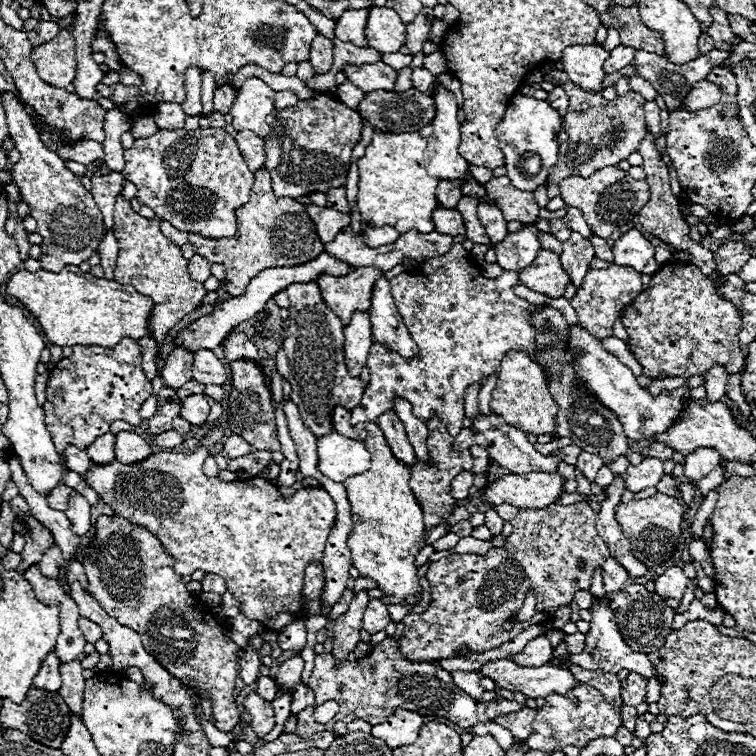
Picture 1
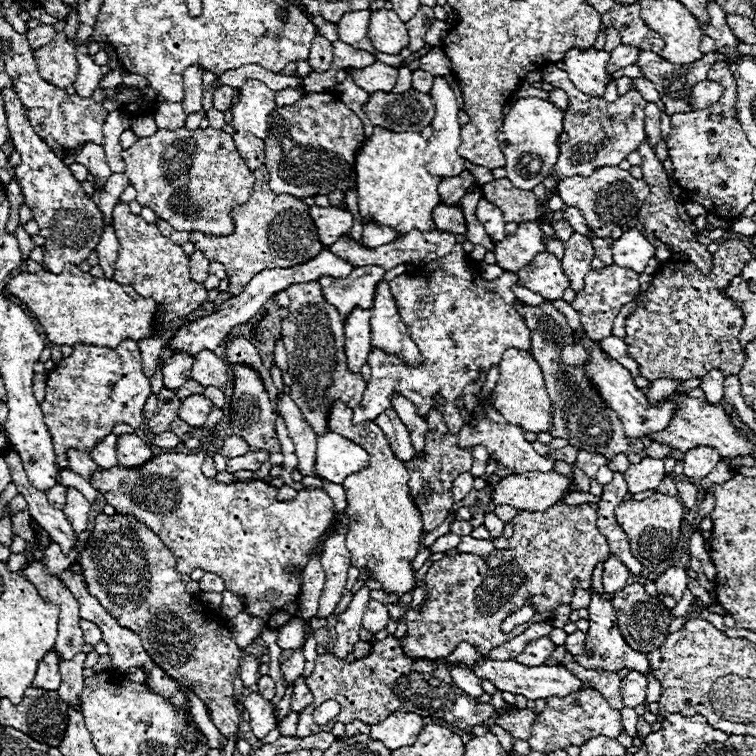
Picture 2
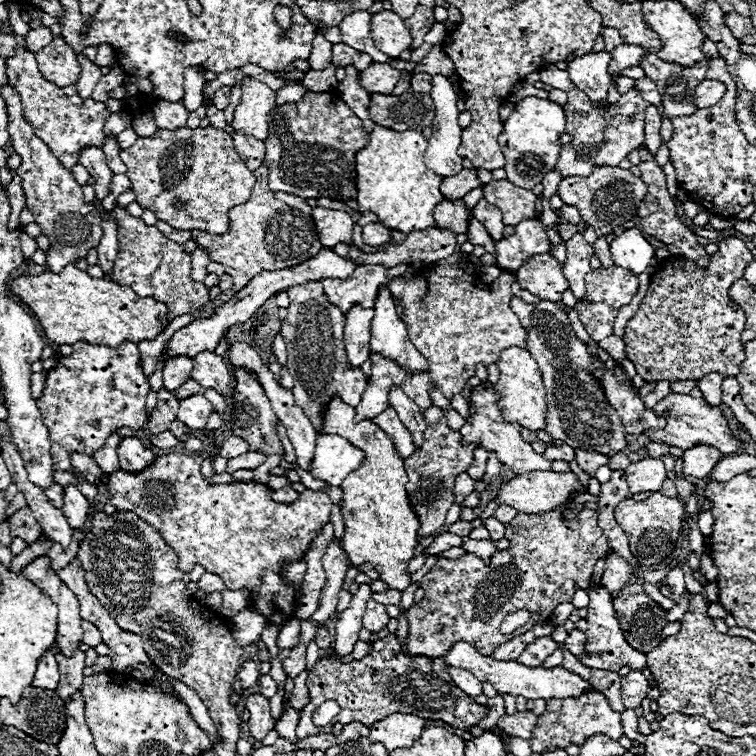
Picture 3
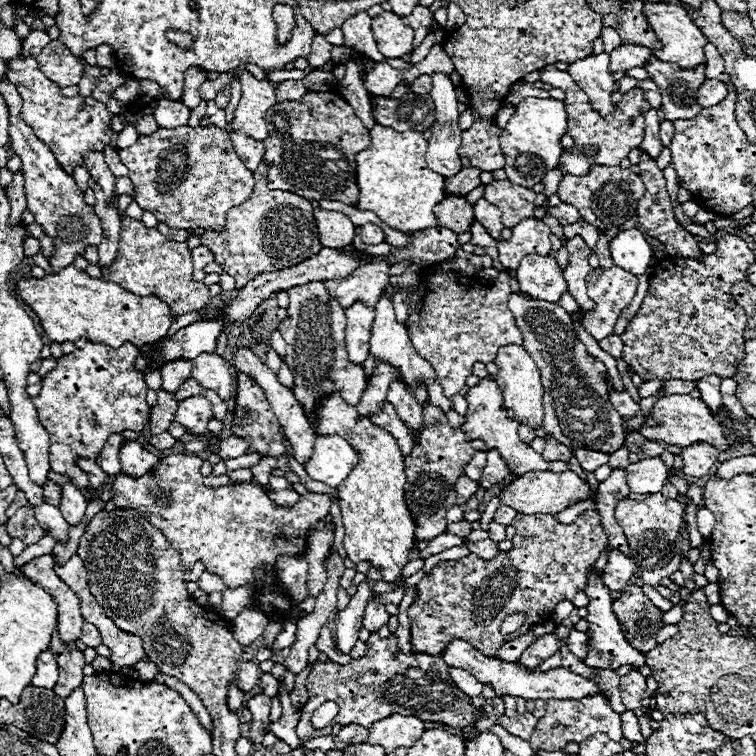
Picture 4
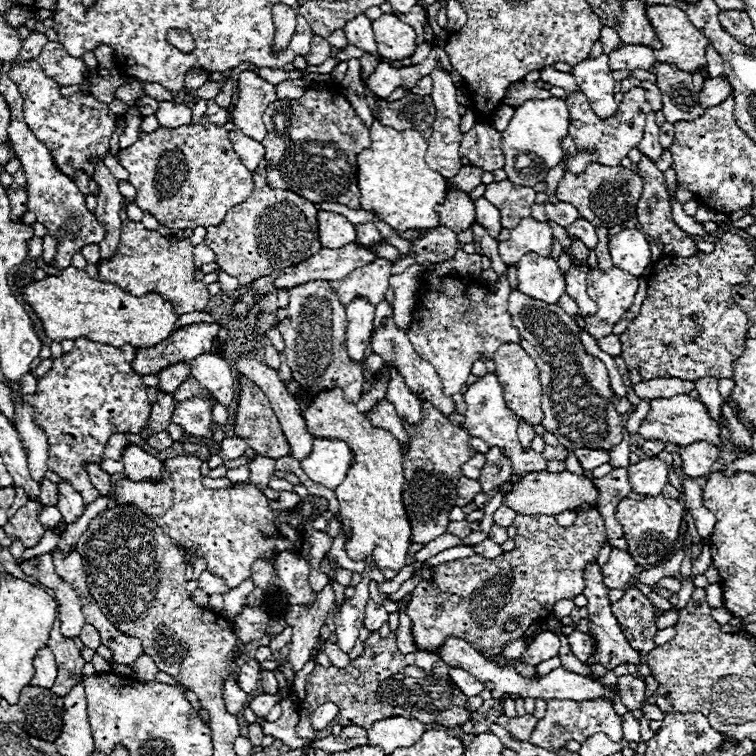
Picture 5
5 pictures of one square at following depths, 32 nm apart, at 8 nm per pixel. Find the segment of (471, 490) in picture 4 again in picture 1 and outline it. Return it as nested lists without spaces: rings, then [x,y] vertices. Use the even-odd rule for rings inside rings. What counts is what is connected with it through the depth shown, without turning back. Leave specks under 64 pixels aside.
[[[468,470],[460,472],[460,474],[452,480],[452,484],[450,484],[450,494],[452,494],[452,498],[464,500],[464,498],[468,496],[468,490],[470,490],[470,486],[472,486],[472,480],[474,480],[474,474],[472,474],[472,472],[468,472]]]

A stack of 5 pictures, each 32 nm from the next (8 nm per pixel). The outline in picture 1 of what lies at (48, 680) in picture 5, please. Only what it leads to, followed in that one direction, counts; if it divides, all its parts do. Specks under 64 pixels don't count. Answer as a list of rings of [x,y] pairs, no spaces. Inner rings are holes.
[[[54,652],[48,654],[48,658],[44,658],[44,662],[40,666],[40,672],[34,678],[32,688],[40,688],[40,690],[46,690],[46,692],[58,692],[60,686],[62,686],[58,666],[60,666],[60,662],[58,662],[56,654]]]

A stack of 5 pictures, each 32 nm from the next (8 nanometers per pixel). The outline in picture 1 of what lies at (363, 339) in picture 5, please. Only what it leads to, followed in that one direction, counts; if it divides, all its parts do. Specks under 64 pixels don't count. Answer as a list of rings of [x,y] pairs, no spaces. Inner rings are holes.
[[[356,312],[350,324],[344,328],[344,358],[348,372],[352,376],[360,376],[362,368],[366,366],[368,350],[372,344],[372,330],[370,330],[370,314]]]

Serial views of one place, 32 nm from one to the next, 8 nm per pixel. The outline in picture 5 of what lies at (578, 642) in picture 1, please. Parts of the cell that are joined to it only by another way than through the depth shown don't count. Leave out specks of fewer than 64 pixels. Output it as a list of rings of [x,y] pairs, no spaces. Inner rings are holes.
[[[578,630],[570,632],[568,634],[568,646],[570,646],[572,654],[580,662],[586,662],[590,658],[590,654],[592,654],[592,638],[588,634],[584,634],[584,632],[578,632]]]

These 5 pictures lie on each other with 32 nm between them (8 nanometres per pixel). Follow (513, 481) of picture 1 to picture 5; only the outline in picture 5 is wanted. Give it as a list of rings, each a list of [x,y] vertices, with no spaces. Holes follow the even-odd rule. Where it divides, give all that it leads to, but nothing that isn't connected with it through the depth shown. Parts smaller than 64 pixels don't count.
[[[530,472],[526,476],[522,476],[520,482],[512,484],[512,492],[504,494],[502,504],[510,506],[512,510],[520,512],[520,514],[560,514],[566,510],[572,510],[584,502],[596,506],[596,498],[598,498],[598,490],[592,486],[592,482],[588,478],[580,478],[572,472],[560,472],[560,474],[552,474],[552,472]]]

